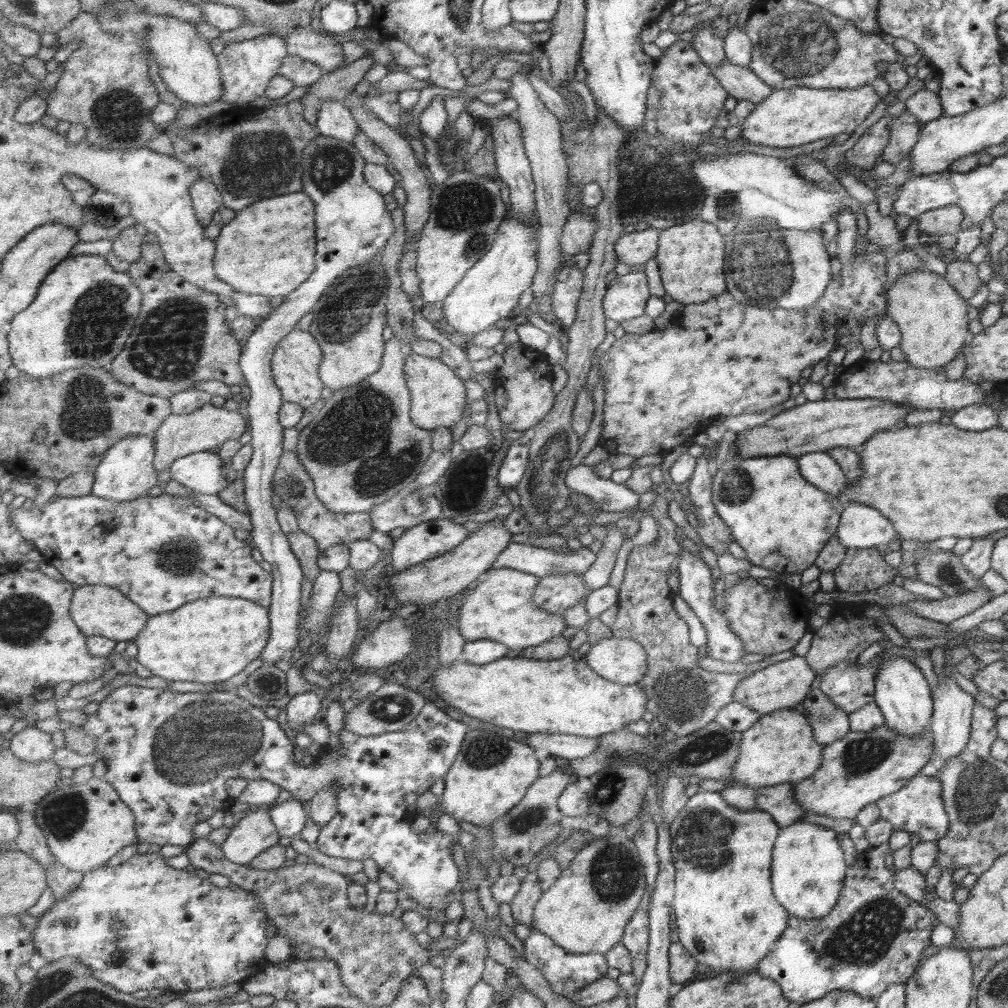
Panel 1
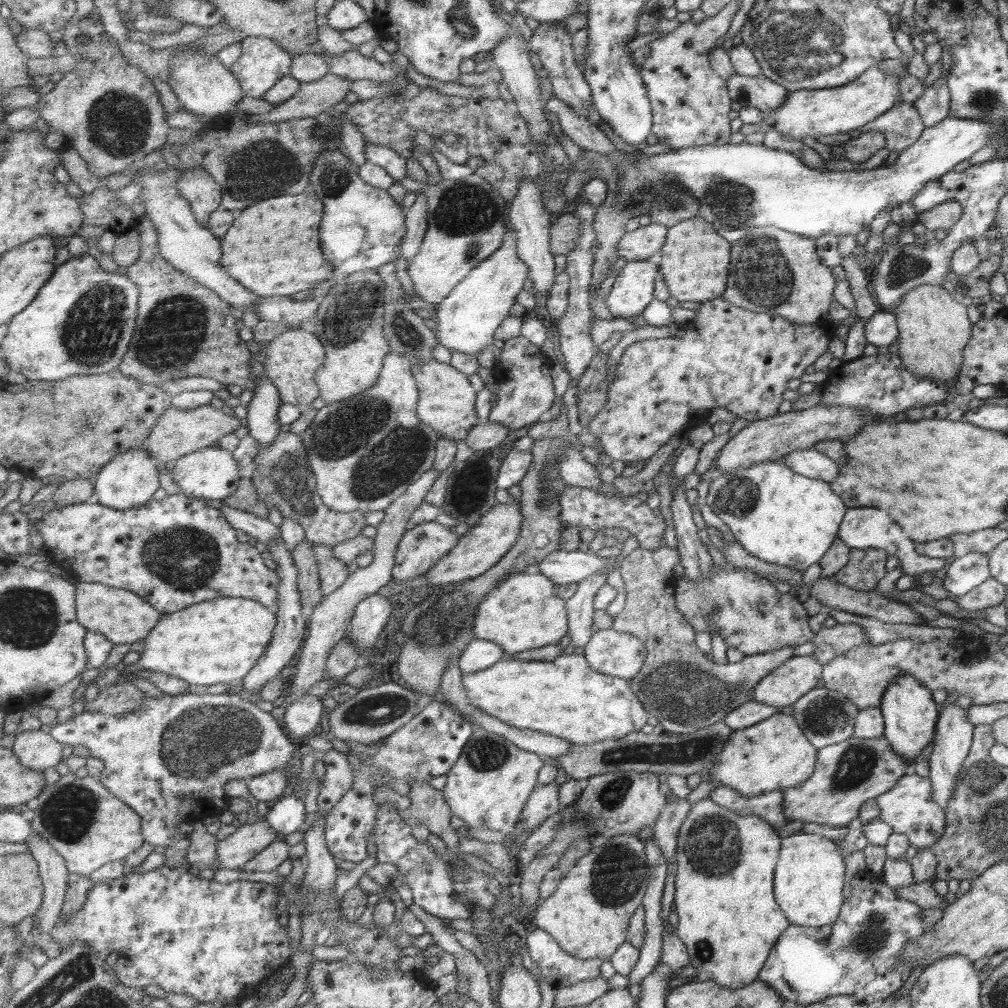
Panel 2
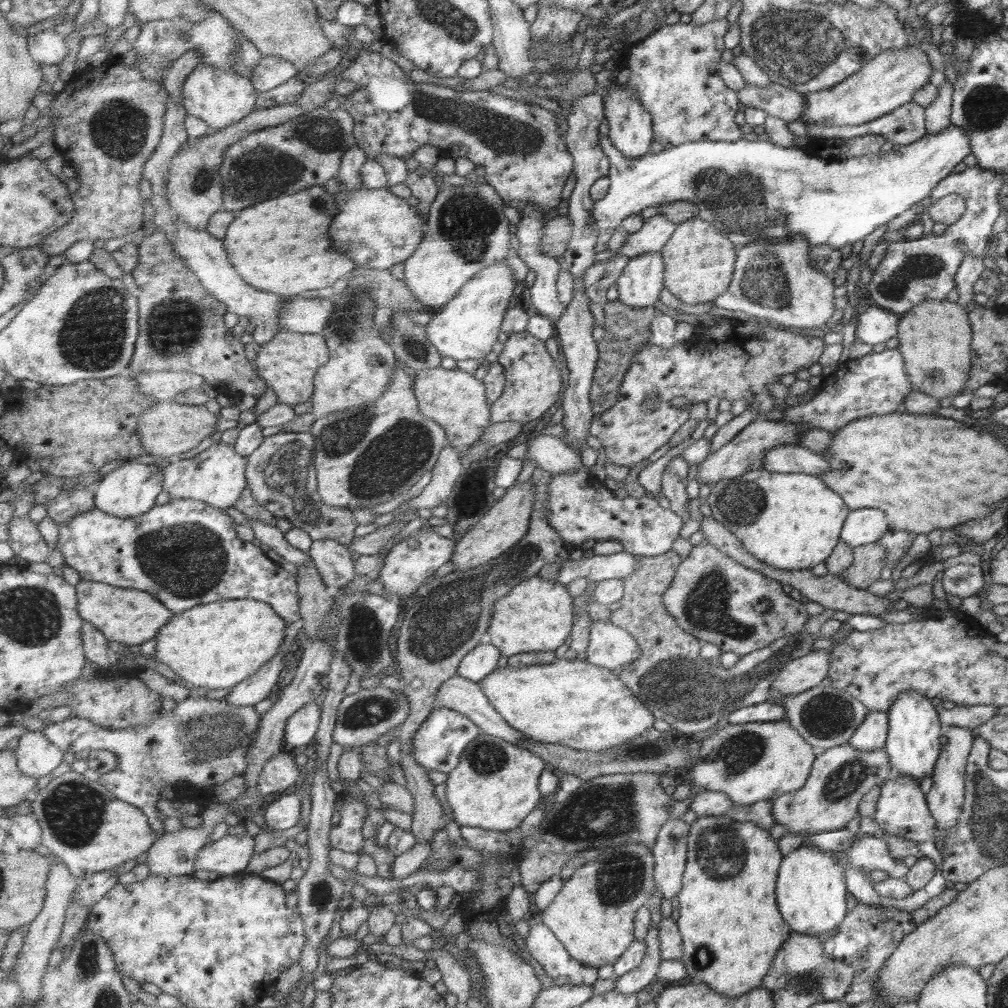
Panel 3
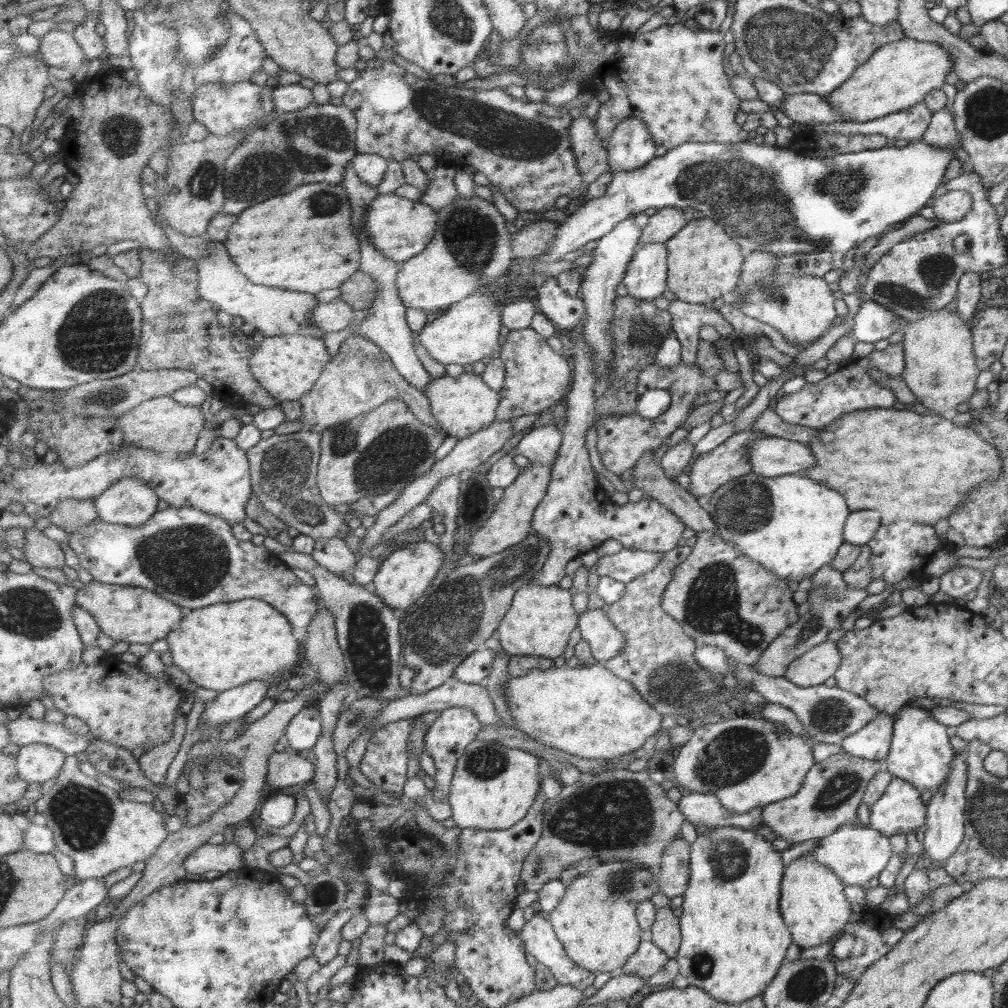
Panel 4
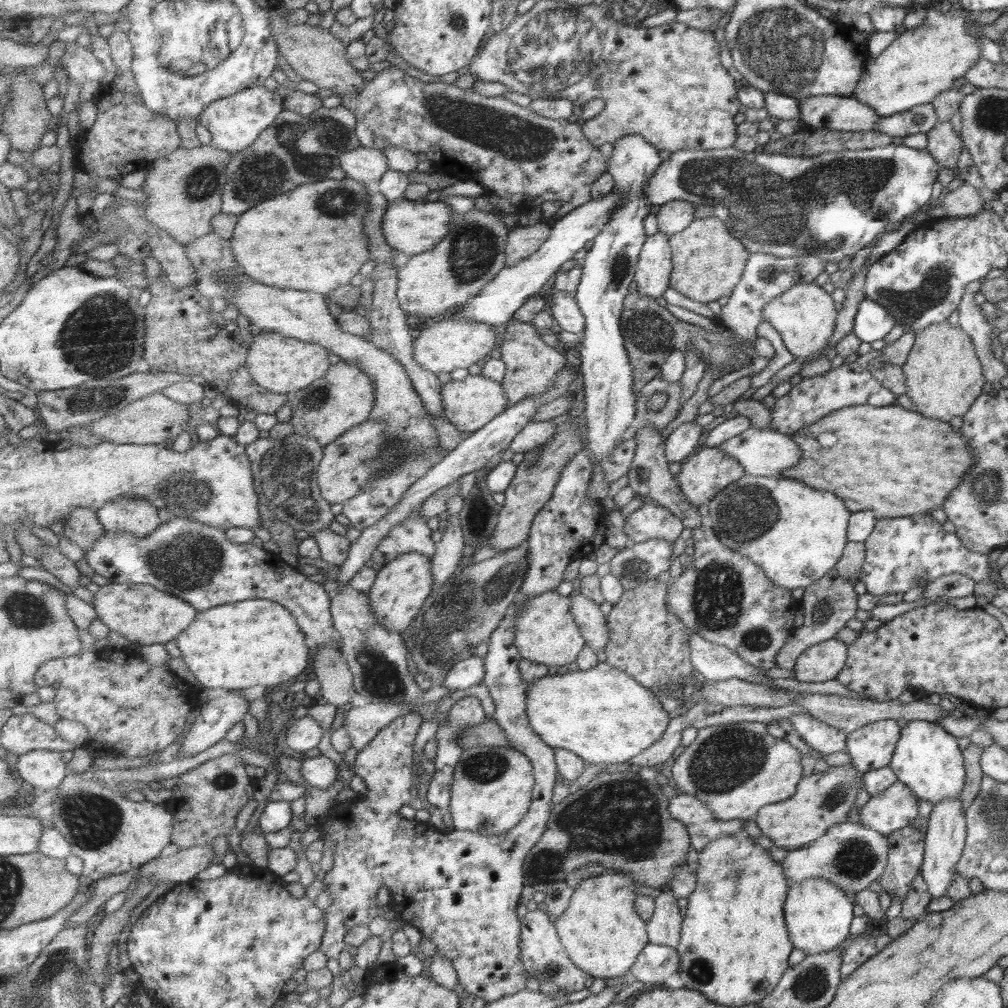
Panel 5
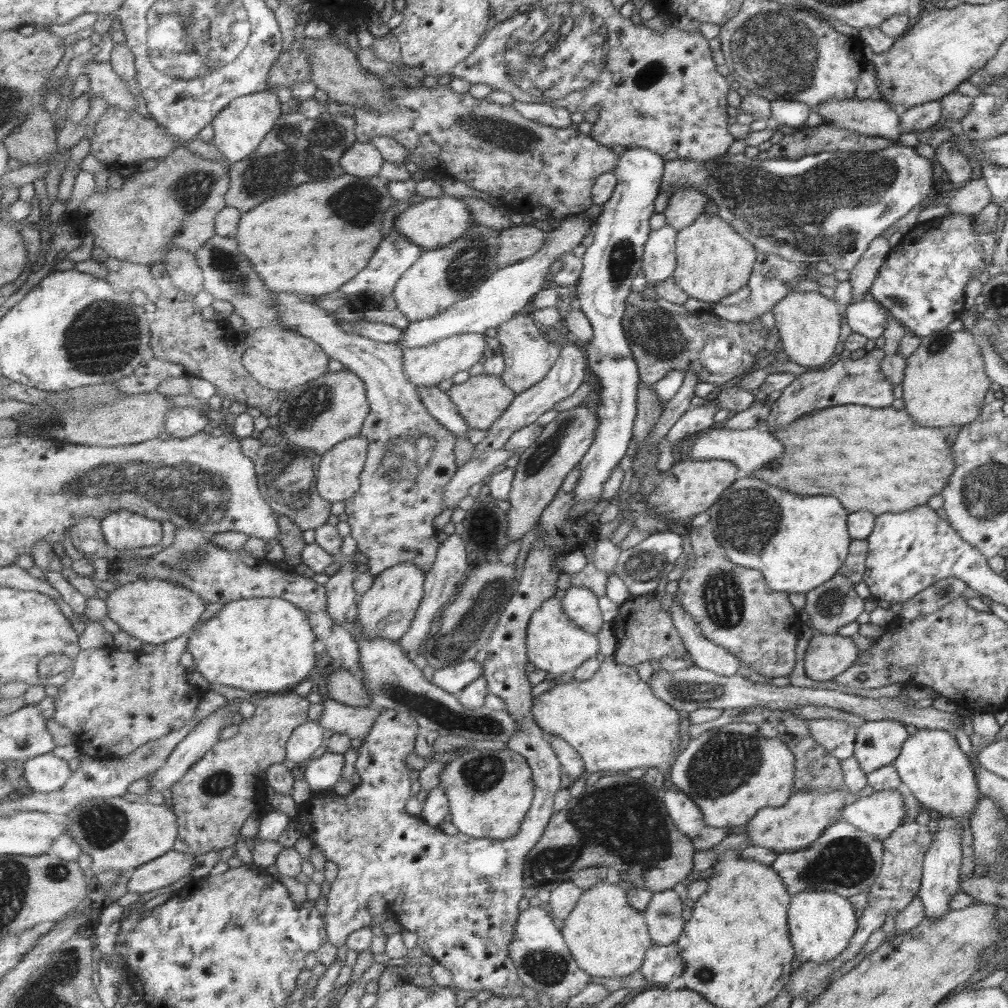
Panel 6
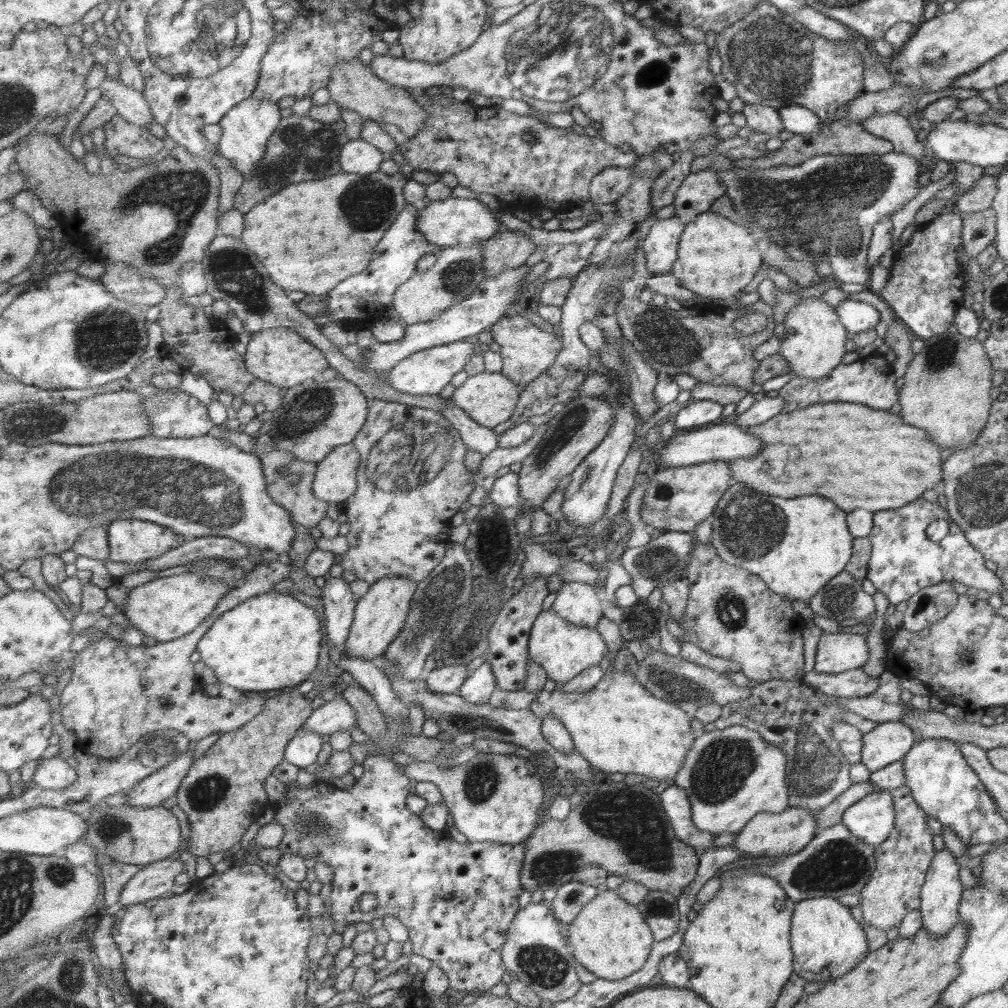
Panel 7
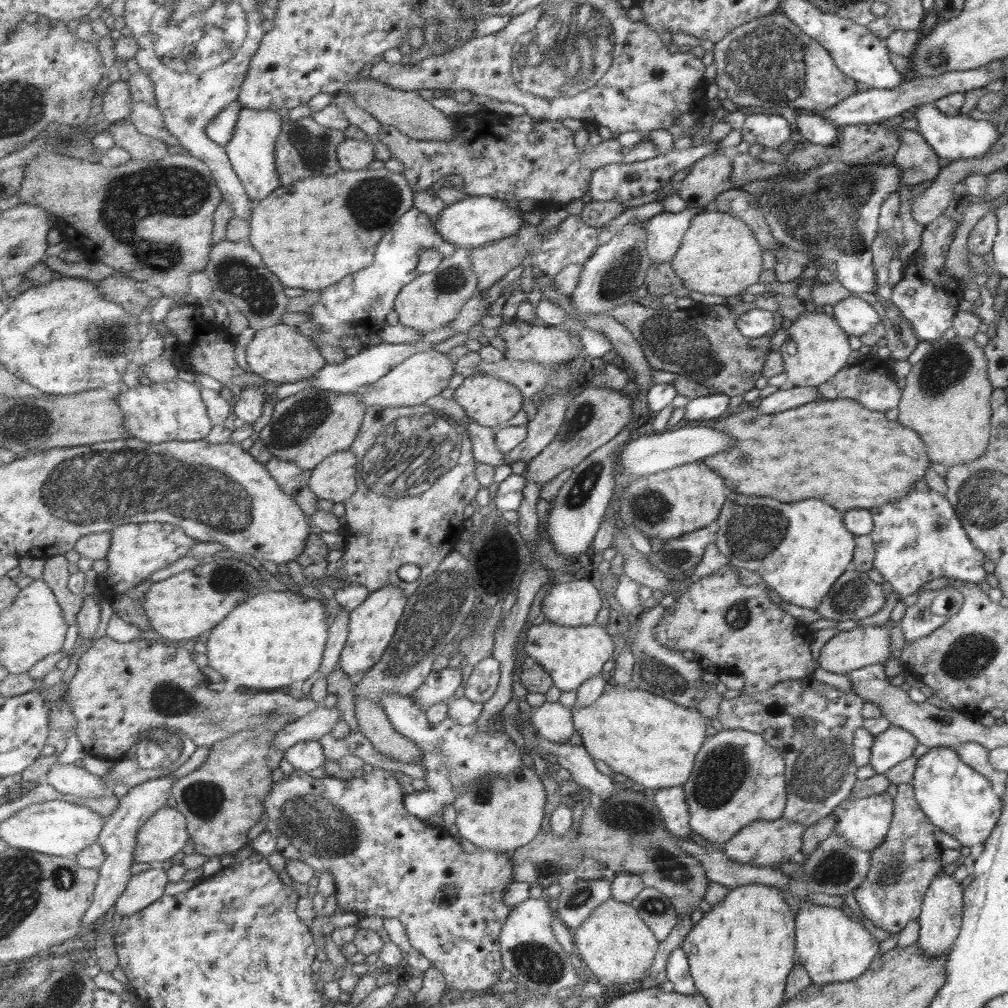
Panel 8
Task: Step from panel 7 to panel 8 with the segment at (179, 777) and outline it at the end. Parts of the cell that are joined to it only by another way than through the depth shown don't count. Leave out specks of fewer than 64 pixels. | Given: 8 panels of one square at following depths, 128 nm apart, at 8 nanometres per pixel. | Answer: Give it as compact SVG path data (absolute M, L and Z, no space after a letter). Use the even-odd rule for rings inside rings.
M163 776L163 778L155 778L149 782L133 786L126 795L119 798L117 808L111 815L106 817L102 834L98 838L99 844L107 853L105 863L99 869L100 877L98 886L95 891L95 898L89 911L83 916L83 926L87 931L86 940L90 939L92 929L95 924L105 917L105 914L116 907L116 902L121 898L121 894L127 890L127 884L131 882L134 875L131 872L133 864L135 864L135 848L139 842L139 830L145 826L145 822L155 816L160 808L165 807L167 800L172 796L173 787L175 787L173 776Z

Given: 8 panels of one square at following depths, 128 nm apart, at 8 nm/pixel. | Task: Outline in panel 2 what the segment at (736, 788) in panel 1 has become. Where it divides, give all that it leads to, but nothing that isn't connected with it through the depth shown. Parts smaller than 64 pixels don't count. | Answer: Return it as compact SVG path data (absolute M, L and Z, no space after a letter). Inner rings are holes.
M717 785L714 789L709 790L707 797L715 804L738 813L739 816L759 816L775 831L787 823L787 818L783 816L782 810L782 791L779 790L747 797L735 792L733 788Z

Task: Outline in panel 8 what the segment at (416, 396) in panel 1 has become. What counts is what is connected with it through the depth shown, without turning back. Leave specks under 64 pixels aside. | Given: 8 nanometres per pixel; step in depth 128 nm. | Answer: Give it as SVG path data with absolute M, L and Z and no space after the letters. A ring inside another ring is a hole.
M478 373L471 374L455 391L455 398L467 411L467 415L478 424L498 429L507 420L514 419L523 410L523 402L527 399L517 386L501 380L497 376L485 376Z

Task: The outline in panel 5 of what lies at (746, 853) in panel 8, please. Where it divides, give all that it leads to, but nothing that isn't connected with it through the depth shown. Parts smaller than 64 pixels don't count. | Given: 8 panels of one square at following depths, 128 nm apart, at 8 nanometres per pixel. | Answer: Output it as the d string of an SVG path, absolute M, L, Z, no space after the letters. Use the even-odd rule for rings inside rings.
M851 763L849 767L830 766L823 772L801 777L796 792L787 800L759 808L755 824L759 832L769 838L775 846L787 851L798 849L823 836L831 825L845 822L847 812L851 810L862 782L862 773Z

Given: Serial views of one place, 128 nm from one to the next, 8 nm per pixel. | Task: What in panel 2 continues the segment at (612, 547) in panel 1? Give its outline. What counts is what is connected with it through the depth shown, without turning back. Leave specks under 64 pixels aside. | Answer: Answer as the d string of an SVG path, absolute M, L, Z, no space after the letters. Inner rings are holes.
M605 570L578 582L578 591L567 601L569 637L572 646L584 647L594 635L594 600L602 586L607 584Z

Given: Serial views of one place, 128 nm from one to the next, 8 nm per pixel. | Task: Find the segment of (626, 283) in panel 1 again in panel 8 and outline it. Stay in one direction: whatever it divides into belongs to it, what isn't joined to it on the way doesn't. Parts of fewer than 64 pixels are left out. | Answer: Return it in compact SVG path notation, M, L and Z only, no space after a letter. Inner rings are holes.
M688 208L684 212L663 212L651 218L645 225L648 230L647 250L652 262L671 262L682 246L682 240L696 214L704 211L701 208Z

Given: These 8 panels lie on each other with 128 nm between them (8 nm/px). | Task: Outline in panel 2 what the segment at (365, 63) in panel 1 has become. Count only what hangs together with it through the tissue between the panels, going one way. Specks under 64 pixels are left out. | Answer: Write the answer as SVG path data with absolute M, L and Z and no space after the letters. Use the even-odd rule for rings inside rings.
M333 73L326 74L315 82L302 83L293 98L277 105L267 113L250 115L249 124L259 122L283 122L295 118L316 117L330 111L335 104L343 102L351 91L351 80Z

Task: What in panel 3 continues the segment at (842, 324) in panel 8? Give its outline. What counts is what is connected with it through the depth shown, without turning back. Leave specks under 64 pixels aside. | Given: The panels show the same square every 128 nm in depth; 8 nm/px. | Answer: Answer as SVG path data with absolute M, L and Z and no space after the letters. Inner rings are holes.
M869 303L857 316L854 336L865 344L879 344L896 336L897 325L898 315Z

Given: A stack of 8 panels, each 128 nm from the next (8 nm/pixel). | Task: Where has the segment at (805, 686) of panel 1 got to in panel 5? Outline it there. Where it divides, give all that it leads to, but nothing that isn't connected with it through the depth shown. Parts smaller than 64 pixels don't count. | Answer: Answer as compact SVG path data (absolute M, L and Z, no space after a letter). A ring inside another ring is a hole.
M831 638L809 646L794 662L792 667L795 681L818 683L832 680L845 665L846 645Z

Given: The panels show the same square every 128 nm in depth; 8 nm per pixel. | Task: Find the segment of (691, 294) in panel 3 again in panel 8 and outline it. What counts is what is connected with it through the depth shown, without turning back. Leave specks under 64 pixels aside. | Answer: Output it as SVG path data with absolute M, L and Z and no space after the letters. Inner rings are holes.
M708 208L696 214L678 254L670 263L676 276L685 280L687 288L703 295L729 297L742 294L745 288L758 282L762 272L761 253L749 226L737 217Z

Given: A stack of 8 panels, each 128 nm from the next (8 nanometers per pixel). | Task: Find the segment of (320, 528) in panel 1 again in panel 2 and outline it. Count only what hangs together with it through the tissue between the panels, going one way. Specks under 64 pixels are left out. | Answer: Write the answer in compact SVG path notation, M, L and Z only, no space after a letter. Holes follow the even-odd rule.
M281 431L279 438L273 445L262 448L254 460L254 470L250 479L256 486L257 492L262 500L278 508L280 514L287 518L299 522L306 530L306 537L313 544L327 544L334 547L342 542L354 539L363 534L363 529L367 527L366 516L361 511L339 512L329 508L318 492L318 480L313 469L310 467L310 460L307 458L310 453L307 452L307 445L303 443L300 435L291 431Z

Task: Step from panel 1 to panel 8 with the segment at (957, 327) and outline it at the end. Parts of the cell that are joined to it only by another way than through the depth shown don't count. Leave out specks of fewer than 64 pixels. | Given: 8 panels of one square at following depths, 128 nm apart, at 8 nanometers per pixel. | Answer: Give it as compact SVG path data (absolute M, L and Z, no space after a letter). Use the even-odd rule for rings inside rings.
M955 335L951 339L941 337L930 340L927 354L911 364L904 379L905 386L900 390L896 422L900 426L910 428L919 436L930 464L941 464L947 469L955 464L969 464L971 460L983 456L989 440L992 386L987 380L986 360L982 348L977 346L972 338Z

